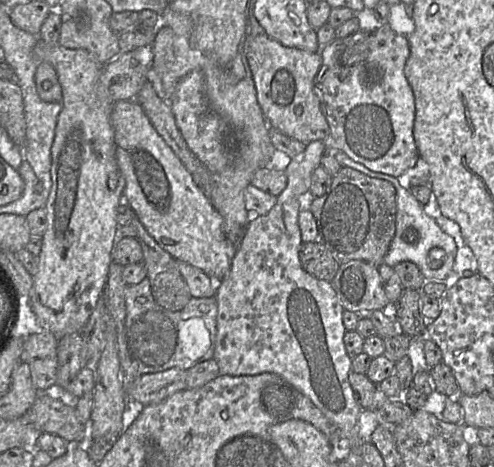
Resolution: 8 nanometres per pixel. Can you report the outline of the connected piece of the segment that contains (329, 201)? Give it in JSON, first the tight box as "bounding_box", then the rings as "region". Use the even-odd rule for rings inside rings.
{"bounding_box":[309,167,397,266],"region":[[[342,167],[340,171],[333,176],[329,189],[322,196],[314,198],[309,210],[315,218],[318,228],[318,238],[316,242],[322,244],[338,261],[343,263],[351,260],[359,260],[376,266],[383,261],[396,230],[397,192],[392,183],[383,179],[370,177],[350,167]]]}

